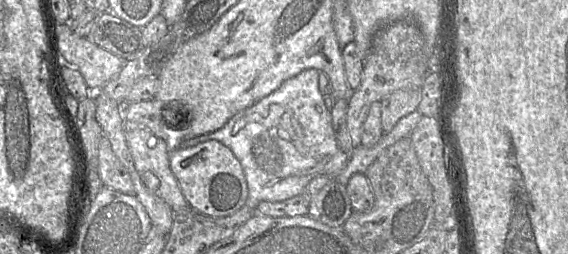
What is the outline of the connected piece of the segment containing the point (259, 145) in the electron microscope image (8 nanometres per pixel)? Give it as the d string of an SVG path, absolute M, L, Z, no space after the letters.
M315 68L301 71L296 76L284 81L278 89L269 95L238 112L222 128L184 140L179 147L187 148L209 140L217 140L227 146L240 162L247 181L248 199L245 205L255 211L261 201L283 202L302 194L308 183L318 175L336 176L342 174L342 176L350 175L351 177L356 173L365 174L366 169L384 149L404 137L409 137L422 117L418 110L409 113L399 119L388 133L383 133L377 144L369 148L359 145L352 150L349 156L338 146L332 127L331 110L325 106L324 96L318 88L319 72Z

